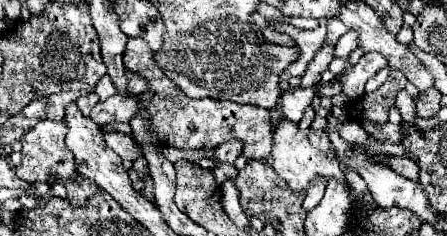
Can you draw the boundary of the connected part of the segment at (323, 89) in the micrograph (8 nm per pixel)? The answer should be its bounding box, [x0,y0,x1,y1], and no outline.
[314,81,342,98]

